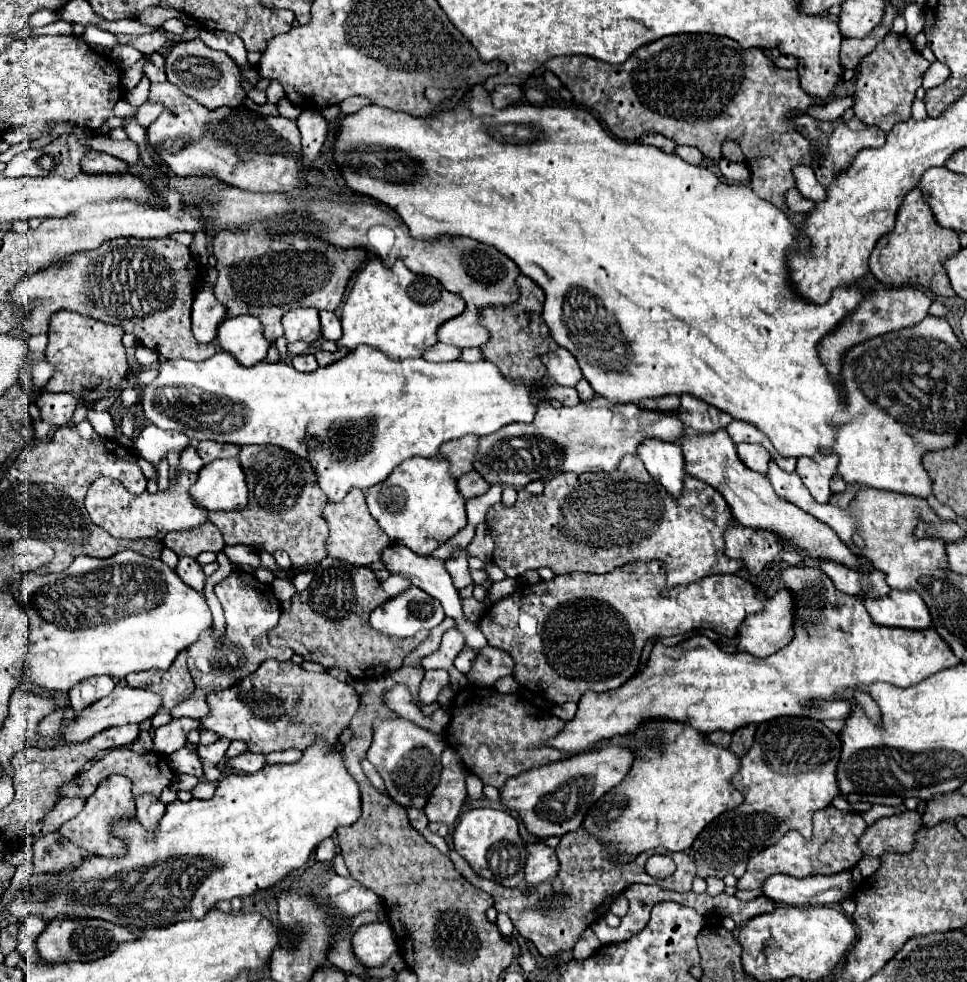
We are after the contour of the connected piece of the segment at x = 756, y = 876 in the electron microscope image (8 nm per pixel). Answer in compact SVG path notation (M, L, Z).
M835 806L823 808L823 810L815 812L815 816L813 816L813 836L809 840L801 838L801 834L797 834L797 830L787 832L777 844L761 850L759 854L755 854L749 860L747 872L743 878L739 878L737 888L755 890L763 884L765 878L769 878L773 874L787 874L787 876L795 876L795 878L805 878L805 876L837 874L837 872L849 870L863 858L859 840L865 830L867 830L867 824L861 818L861 814L841 812Z

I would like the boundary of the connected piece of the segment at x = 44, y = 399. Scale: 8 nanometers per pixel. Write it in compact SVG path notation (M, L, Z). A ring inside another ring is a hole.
M39 394L35 400L41 410L41 420L51 424L53 428L67 426L77 402L69 394Z

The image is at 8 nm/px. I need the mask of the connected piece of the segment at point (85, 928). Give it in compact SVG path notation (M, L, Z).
M55 918L37 938L37 950L41 960L45 960L47 964L61 964L61 962L75 962L75 960L85 962L85 960L103 958L105 954L115 950L117 944L135 940L135 938L137 936L131 934L127 928L113 926L111 922L105 922L99 918L75 918L75 920Z

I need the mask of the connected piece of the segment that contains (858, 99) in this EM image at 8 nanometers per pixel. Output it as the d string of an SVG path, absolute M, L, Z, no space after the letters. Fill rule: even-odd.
M887 34L871 54L861 58L857 66L857 86L855 86L855 116L871 126L889 132L893 124L911 118L911 104L915 100L917 88L923 84L923 74L931 66L909 42L905 34Z

